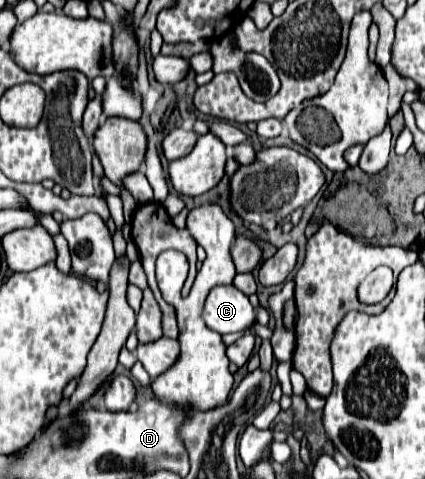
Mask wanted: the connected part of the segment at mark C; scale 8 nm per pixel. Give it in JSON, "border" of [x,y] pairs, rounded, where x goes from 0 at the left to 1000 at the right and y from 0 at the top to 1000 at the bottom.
{"border":[[[518,595],[494,608],[475,662],[499,691],[527,699],[584,691],[602,670],[602,649],[565,603],[551,595]]]}

